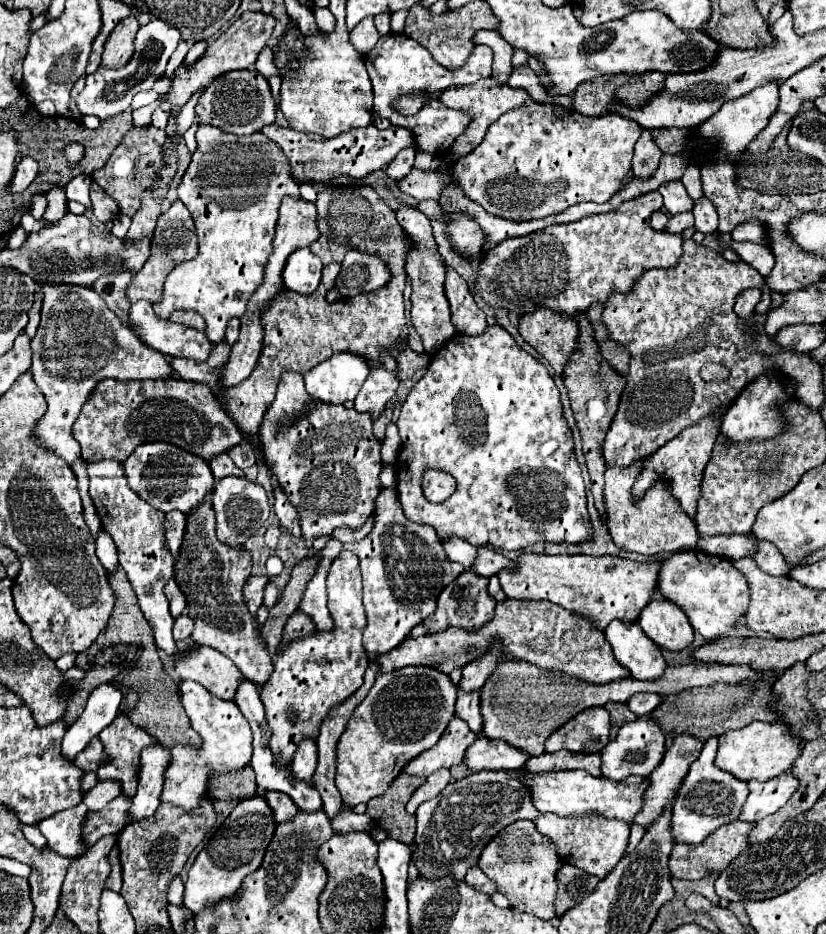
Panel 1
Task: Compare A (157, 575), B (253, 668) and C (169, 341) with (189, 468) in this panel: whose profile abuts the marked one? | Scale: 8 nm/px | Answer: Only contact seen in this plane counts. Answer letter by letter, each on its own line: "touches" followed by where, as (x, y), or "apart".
A: touches (138, 494)
B: touches (199, 504)
C: apart

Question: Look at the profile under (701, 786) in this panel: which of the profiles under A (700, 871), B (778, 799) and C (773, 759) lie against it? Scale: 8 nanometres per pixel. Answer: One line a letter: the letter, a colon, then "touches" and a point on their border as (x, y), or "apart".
A: touches (707, 836)
B: touches (745, 800)
C: touches (723, 768)

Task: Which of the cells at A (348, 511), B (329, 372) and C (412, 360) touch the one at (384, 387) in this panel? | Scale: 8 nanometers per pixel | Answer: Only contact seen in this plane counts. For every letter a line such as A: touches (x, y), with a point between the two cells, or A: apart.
A: touches (365, 411)
B: touches (362, 385)
C: touches (398, 375)

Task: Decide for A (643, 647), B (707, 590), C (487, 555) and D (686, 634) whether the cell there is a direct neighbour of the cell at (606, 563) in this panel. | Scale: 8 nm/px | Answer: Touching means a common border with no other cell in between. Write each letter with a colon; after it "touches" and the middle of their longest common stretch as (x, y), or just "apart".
A: touches (620, 620)
B: touches (657, 575)
C: touches (508, 569)
D: touches (642, 609)

